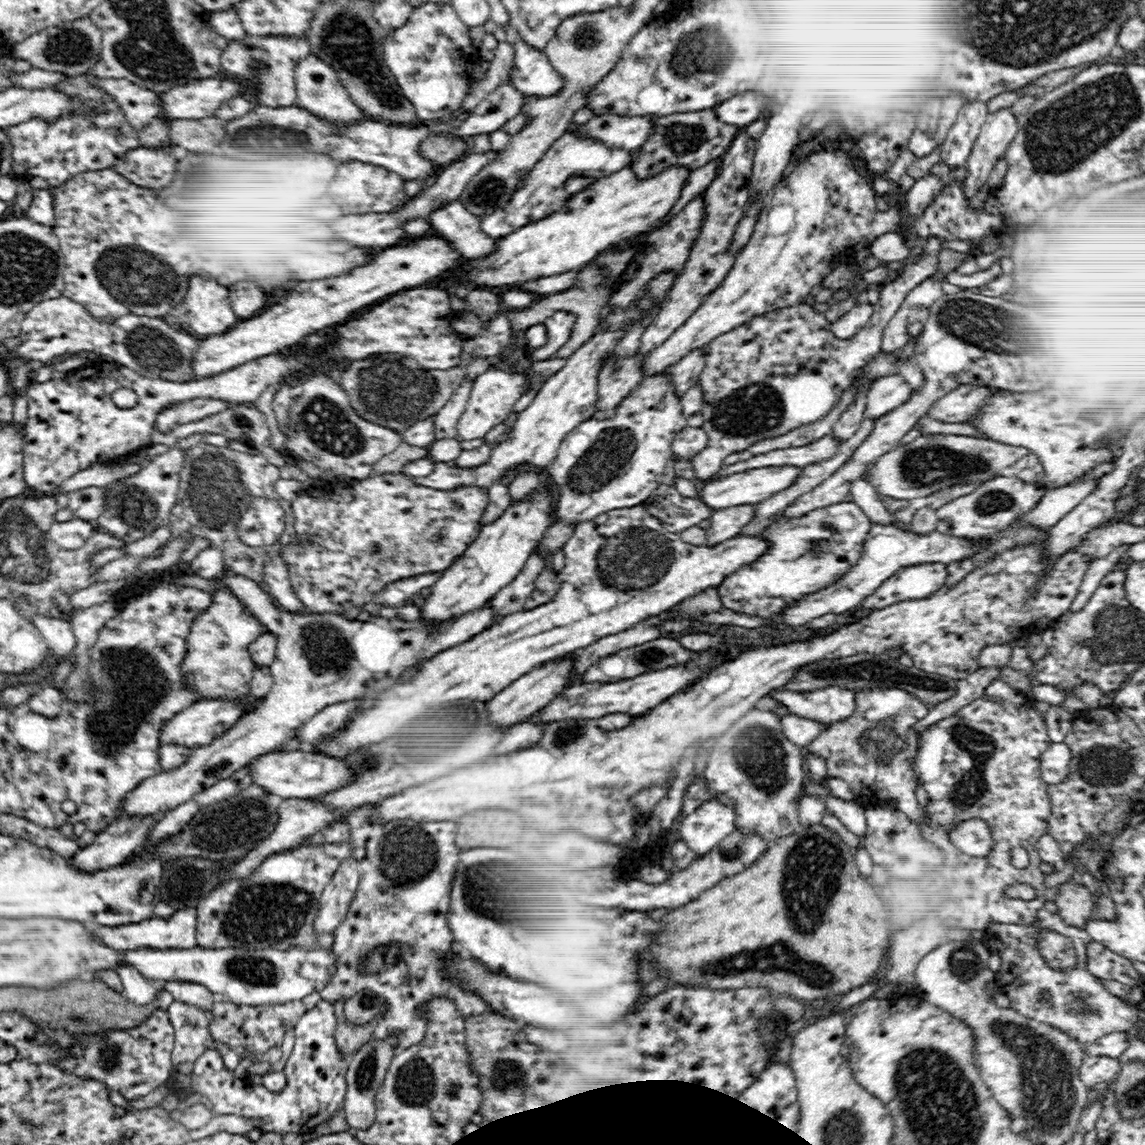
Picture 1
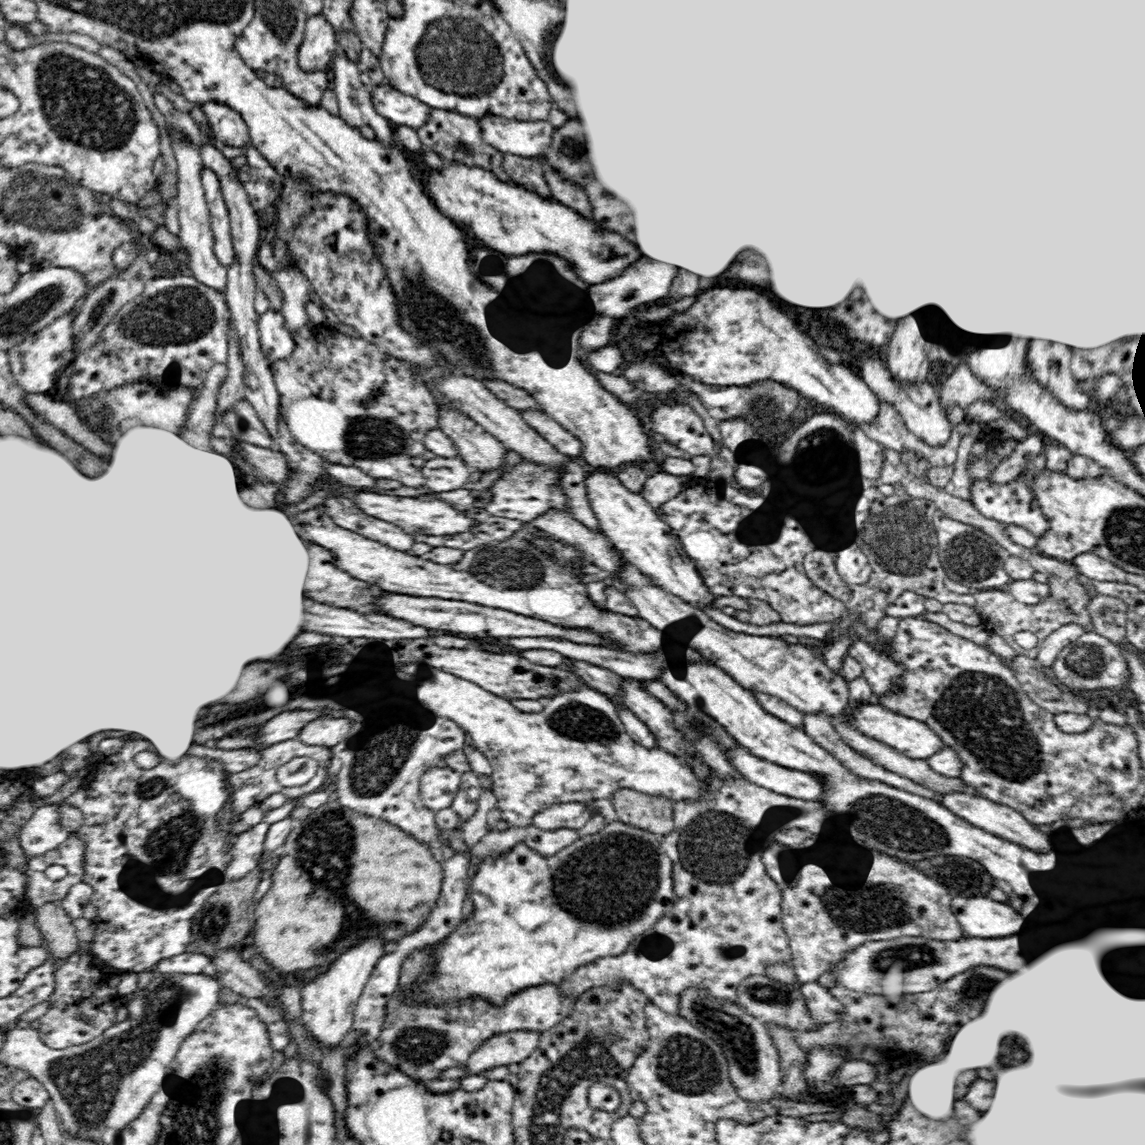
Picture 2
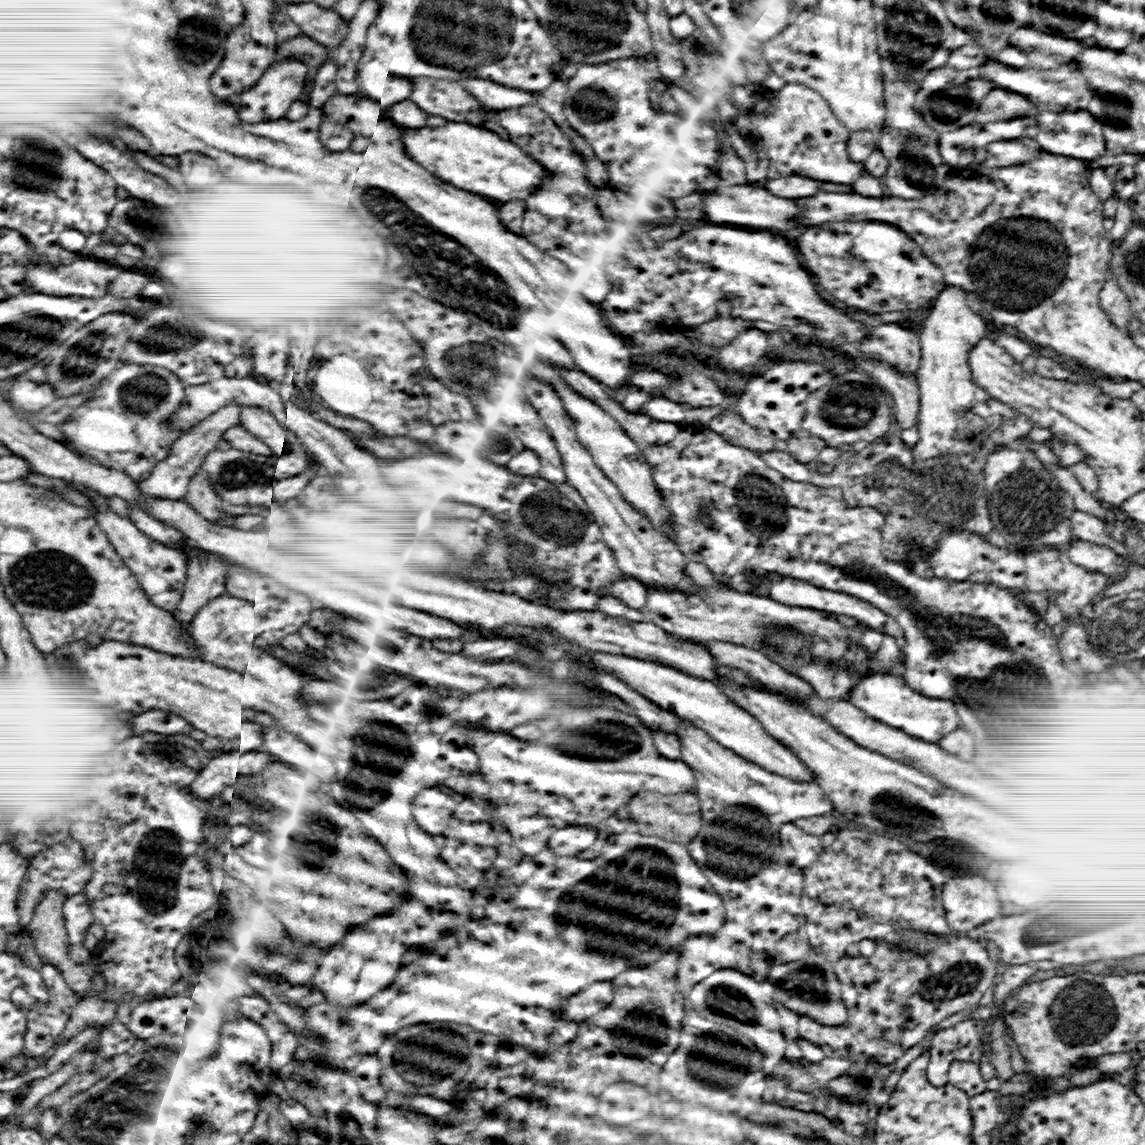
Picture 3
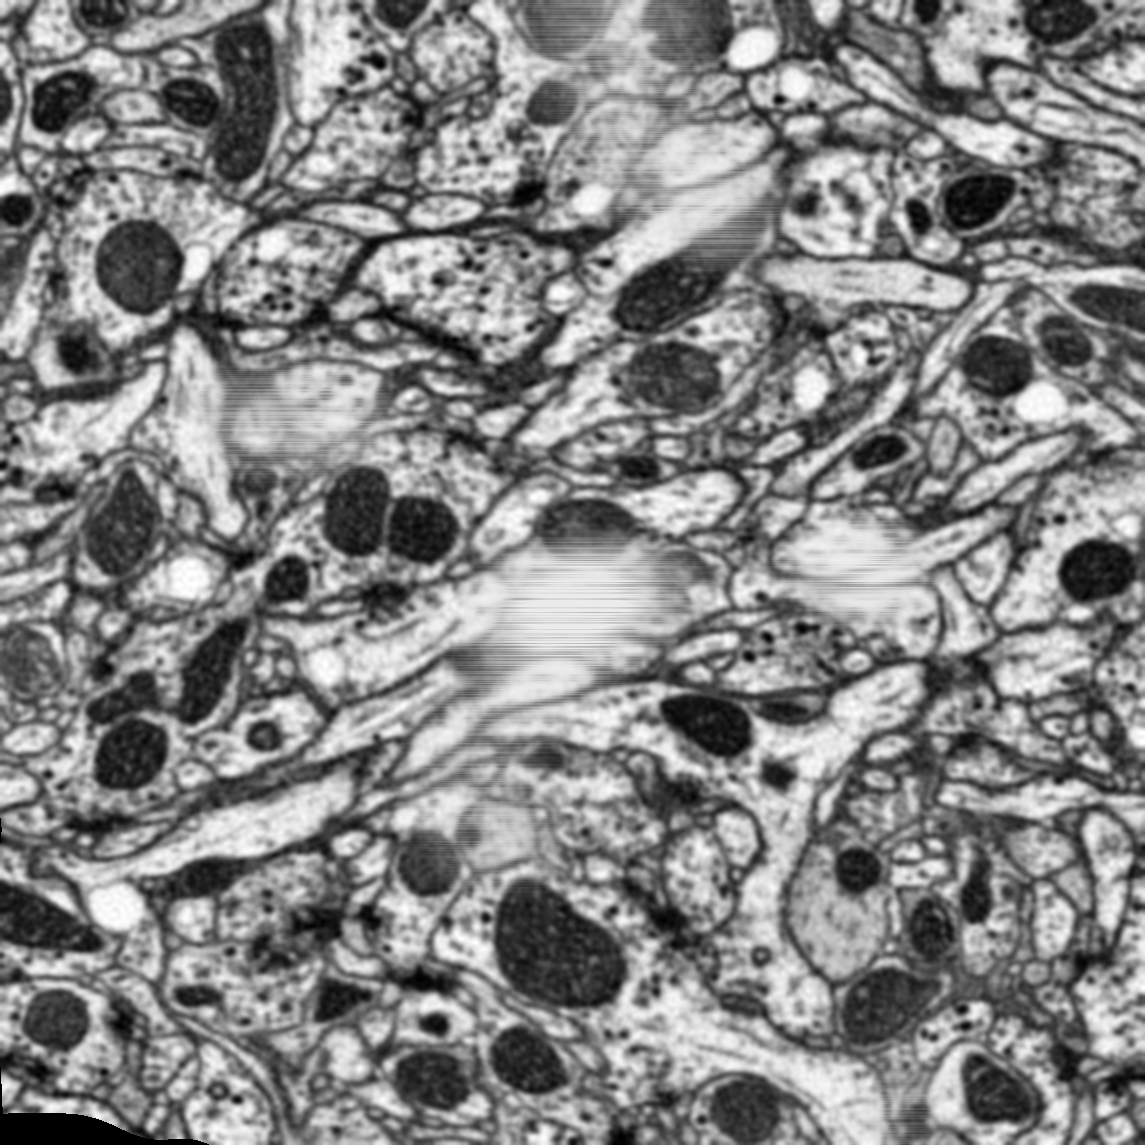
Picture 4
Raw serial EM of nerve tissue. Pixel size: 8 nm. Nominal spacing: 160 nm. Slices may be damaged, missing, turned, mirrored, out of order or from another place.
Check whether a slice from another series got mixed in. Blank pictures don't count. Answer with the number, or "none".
none

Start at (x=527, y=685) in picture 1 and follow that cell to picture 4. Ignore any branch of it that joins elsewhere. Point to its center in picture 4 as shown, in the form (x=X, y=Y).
(x=427, y=872)

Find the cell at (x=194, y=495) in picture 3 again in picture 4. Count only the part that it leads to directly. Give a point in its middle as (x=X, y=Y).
(x=945, y=440)

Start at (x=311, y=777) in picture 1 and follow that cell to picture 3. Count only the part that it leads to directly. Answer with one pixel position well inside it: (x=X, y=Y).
(x=699, y=702)

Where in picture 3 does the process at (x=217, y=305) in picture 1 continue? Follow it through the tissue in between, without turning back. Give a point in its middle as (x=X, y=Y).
(x=956, y=416)

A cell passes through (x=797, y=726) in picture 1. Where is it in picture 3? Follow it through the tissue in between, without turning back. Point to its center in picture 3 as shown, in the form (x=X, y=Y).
(x=283, y=746)

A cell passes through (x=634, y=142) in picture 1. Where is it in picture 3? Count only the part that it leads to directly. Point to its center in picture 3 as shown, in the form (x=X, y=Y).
(x=493, y=96)

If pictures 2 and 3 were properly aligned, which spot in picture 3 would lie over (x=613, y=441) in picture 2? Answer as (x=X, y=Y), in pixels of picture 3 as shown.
(x=610, y=383)

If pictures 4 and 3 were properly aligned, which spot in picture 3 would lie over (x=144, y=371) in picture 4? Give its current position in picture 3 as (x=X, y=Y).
(x=1010, y=359)

